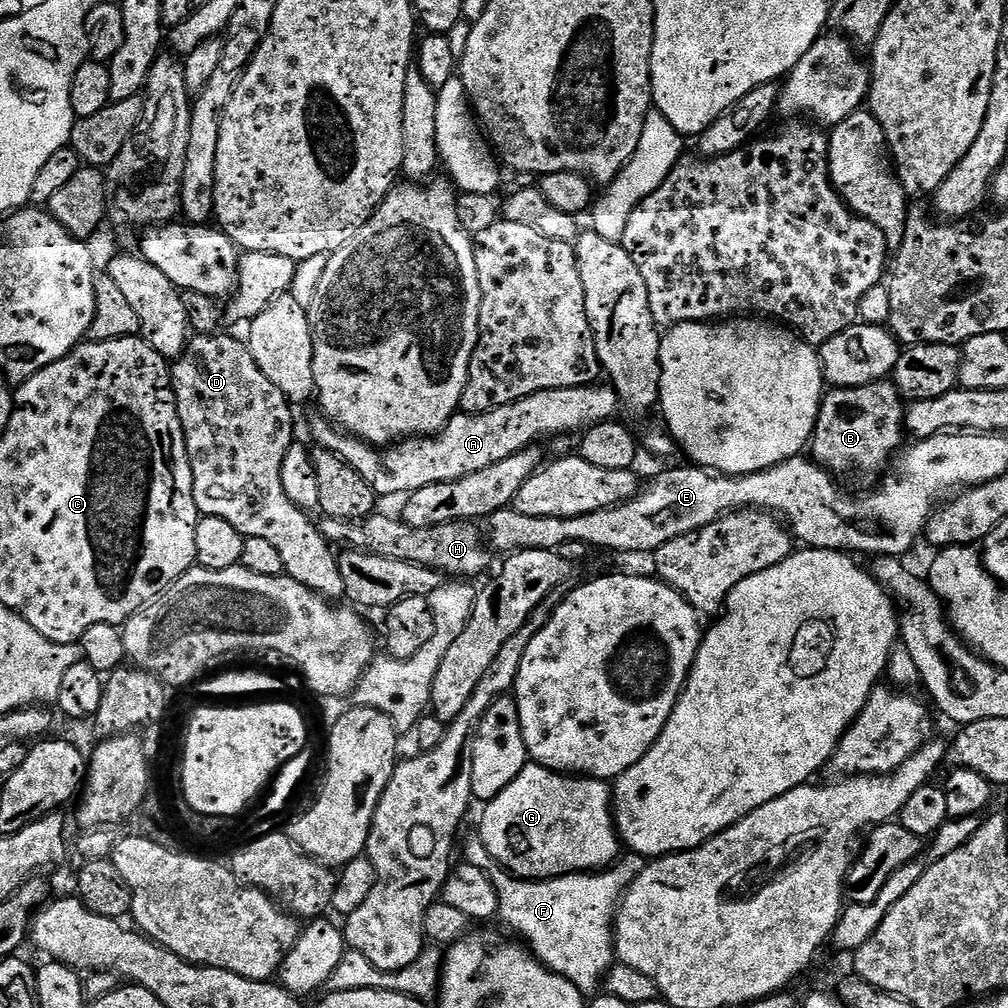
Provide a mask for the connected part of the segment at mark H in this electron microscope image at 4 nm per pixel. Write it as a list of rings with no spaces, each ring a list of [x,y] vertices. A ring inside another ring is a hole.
[[[375,512],[366,518],[350,520],[325,517],[319,523],[318,527],[328,542],[334,546],[358,548],[365,552],[372,552],[376,556],[425,565],[427,568],[442,572],[446,576],[451,576],[452,574],[454,576],[451,577],[454,578],[472,580],[474,579],[472,577],[482,575],[489,568],[491,554],[491,551],[485,544],[481,529],[479,532],[476,526],[477,525],[471,521],[460,521],[458,523],[446,523],[442,526],[414,527],[406,523],[402,518],[396,517],[396,519],[394,519],[386,514],[382,514],[382,512]]]

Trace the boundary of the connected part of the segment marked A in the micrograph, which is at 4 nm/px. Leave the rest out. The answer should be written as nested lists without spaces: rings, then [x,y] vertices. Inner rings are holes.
[[[597,382],[586,388],[559,388],[558,390],[542,390],[538,394],[530,394],[513,404],[498,406],[489,412],[465,412],[463,410],[450,418],[450,422],[435,436],[409,438],[396,442],[387,449],[383,456],[379,447],[367,440],[353,436],[327,419],[320,421],[312,428],[312,436],[319,447],[338,454],[376,491],[377,497],[400,496],[422,490],[422,486],[430,486],[438,482],[454,482],[458,478],[466,478],[466,474],[475,474],[478,470],[486,470],[486,466],[494,466],[494,462],[502,462],[502,458],[510,458],[524,448],[531,448],[543,436],[560,436],[563,432],[587,430],[593,424],[603,424],[613,419],[615,413],[622,408],[619,393],[611,386]]]

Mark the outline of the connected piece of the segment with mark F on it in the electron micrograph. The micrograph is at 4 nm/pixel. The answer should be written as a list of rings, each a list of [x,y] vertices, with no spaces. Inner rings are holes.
[[[472,838],[468,844],[467,863],[478,866],[492,879],[494,886],[500,895],[499,919],[512,930],[518,930],[520,937],[536,958],[542,961],[552,972],[566,977],[580,992],[585,995],[593,995],[599,991],[598,984],[607,975],[609,969],[615,963],[615,916],[619,903],[624,893],[632,885],[634,878],[642,874],[646,858],[633,852],[621,855],[610,868],[591,873],[578,872],[570,875],[556,876],[548,880],[526,880],[512,875],[511,872],[500,867],[486,850],[486,846],[478,838]]]

